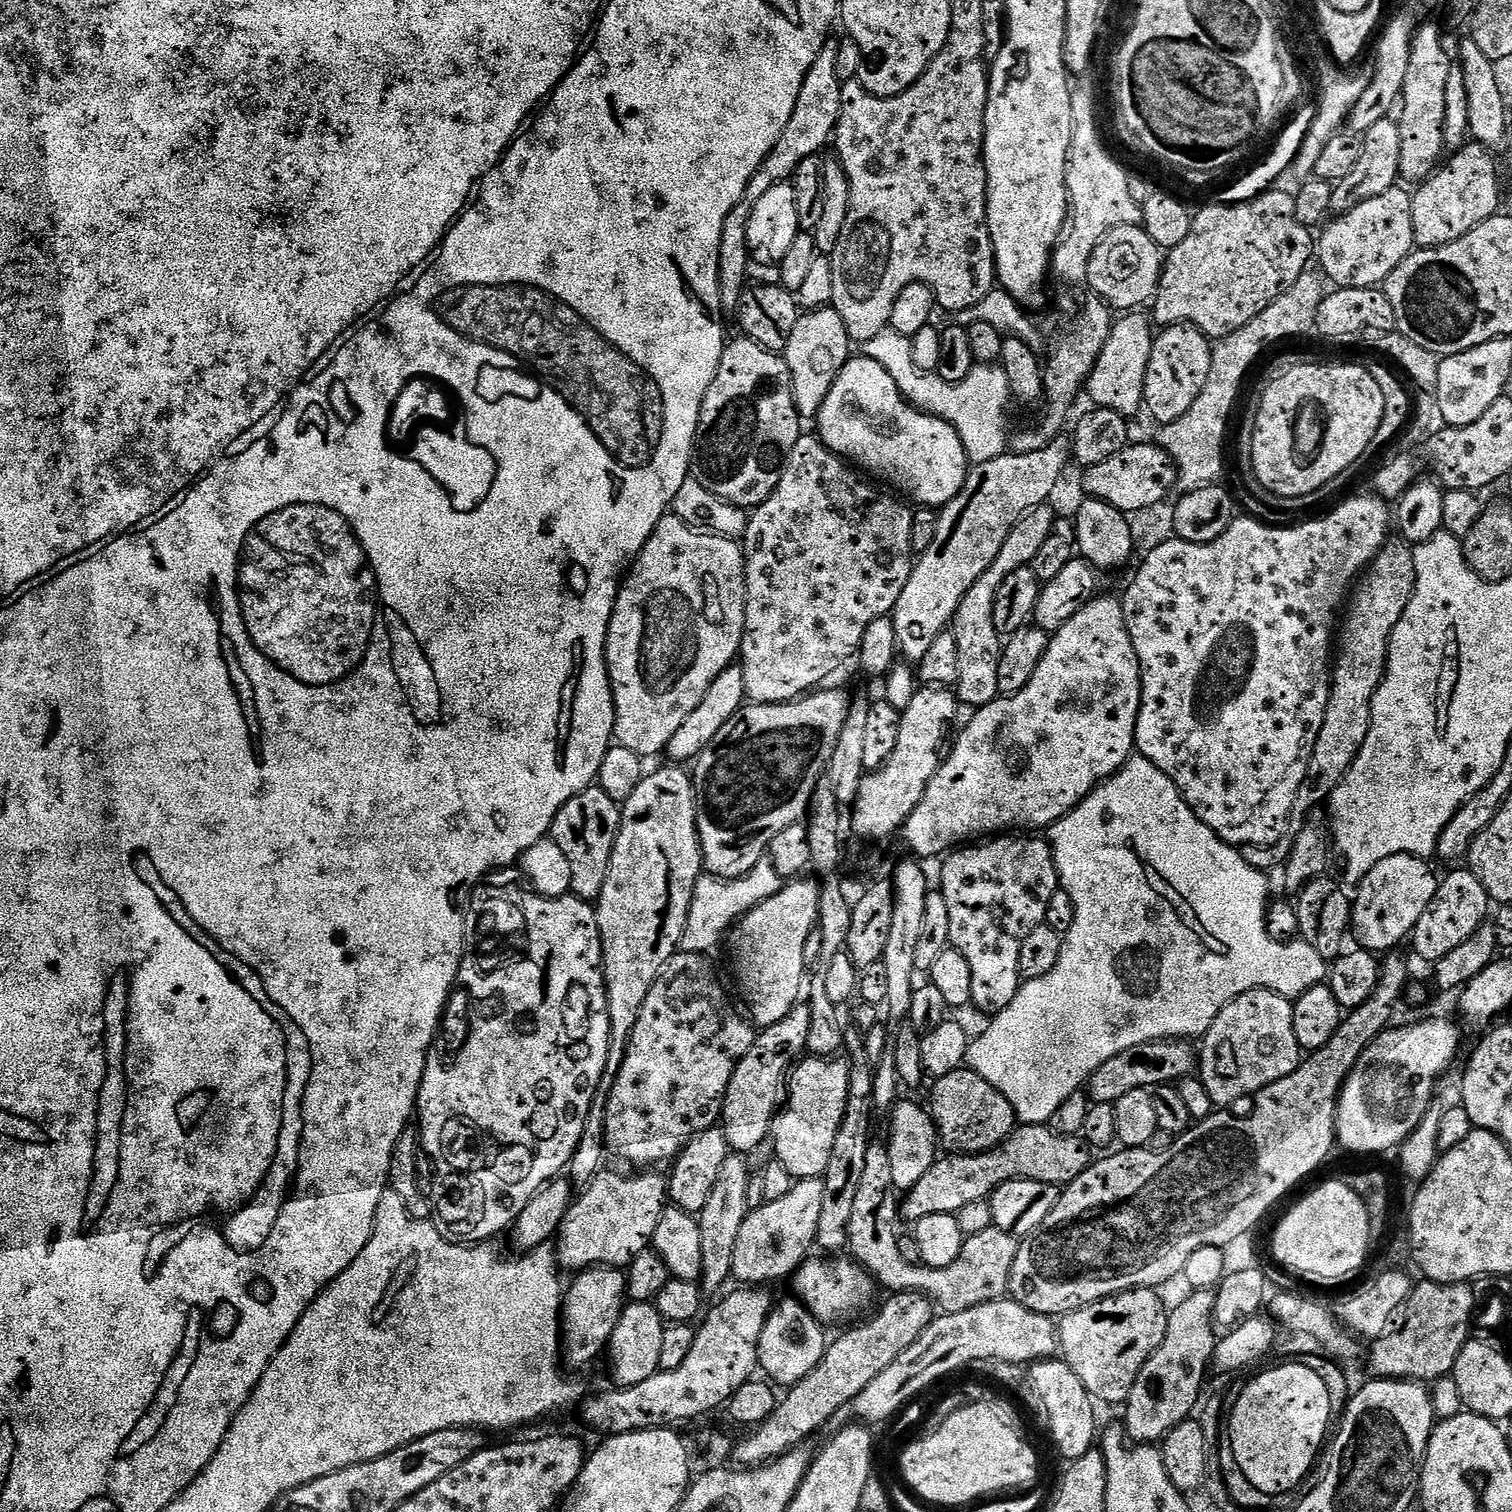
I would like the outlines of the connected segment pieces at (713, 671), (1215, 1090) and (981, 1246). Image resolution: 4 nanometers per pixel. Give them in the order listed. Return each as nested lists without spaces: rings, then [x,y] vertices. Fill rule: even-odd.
[[[665,514],[627,572],[616,590],[602,655],[612,686],[615,743],[649,758],[667,749],[674,730],[697,708],[705,690],[737,659],[744,633],[744,554],[737,541],[707,536],[687,528],[675,514]]]
[[[1252,989],[1234,998],[1216,1015],[1214,1022],[1202,1037],[1204,1045],[1198,1048],[1198,1078],[1206,1094],[1216,1106],[1232,1106],[1243,1096],[1255,1097],[1266,1086],[1286,1078],[1302,1063],[1302,1049],[1294,1038],[1292,1022],[1293,1001],[1278,993],[1264,989]]]
[[[869,1145],[865,1164],[861,1167],[861,1173],[852,1180],[849,1191],[851,1203],[845,1247],[847,1251],[852,1251],[851,1259],[881,1289],[889,1288],[887,1291],[892,1294],[919,1292],[944,1314],[970,1310],[989,1300],[1001,1299],[1007,1293],[1010,1266],[1014,1266],[1018,1240],[1013,1233],[1003,1232],[994,1226],[967,1237],[960,1247],[960,1256],[945,1268],[926,1268],[920,1264],[908,1264],[900,1258],[897,1237],[892,1237],[892,1228],[884,1221],[897,1219],[898,1204],[892,1201],[894,1189],[890,1178],[889,1156],[883,1145]]]

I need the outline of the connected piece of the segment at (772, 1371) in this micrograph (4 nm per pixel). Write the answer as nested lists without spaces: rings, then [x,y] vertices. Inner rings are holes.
[[[797,1299],[784,1300],[769,1311],[764,1327],[760,1329],[760,1345],[756,1351],[758,1368],[769,1381],[791,1386],[810,1374],[824,1357],[826,1339],[821,1323]]]

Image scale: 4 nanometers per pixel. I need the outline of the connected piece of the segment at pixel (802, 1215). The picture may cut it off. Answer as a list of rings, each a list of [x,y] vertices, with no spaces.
[[[823,1179],[796,1180],[782,1198],[751,1209],[738,1230],[738,1240],[734,1242],[732,1276],[740,1279],[739,1283],[744,1286],[768,1286],[764,1284],[771,1280],[791,1277],[809,1255],[808,1247],[813,1247],[823,1201]]]

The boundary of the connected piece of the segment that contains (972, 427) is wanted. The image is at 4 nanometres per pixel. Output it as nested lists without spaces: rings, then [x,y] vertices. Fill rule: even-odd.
[[[885,330],[873,340],[863,341],[862,352],[872,361],[881,364],[891,374],[908,403],[922,412],[927,412],[930,416],[938,416],[947,424],[951,424],[952,429],[960,436],[964,453],[968,455],[973,465],[990,462],[994,458],[1005,455],[1004,411],[1008,408],[1008,400],[1010,401],[1010,389],[1008,376],[1003,367],[980,362],[972,366],[960,379],[943,380],[940,376],[923,376],[918,369],[912,368],[909,344],[912,344],[909,337]]]

